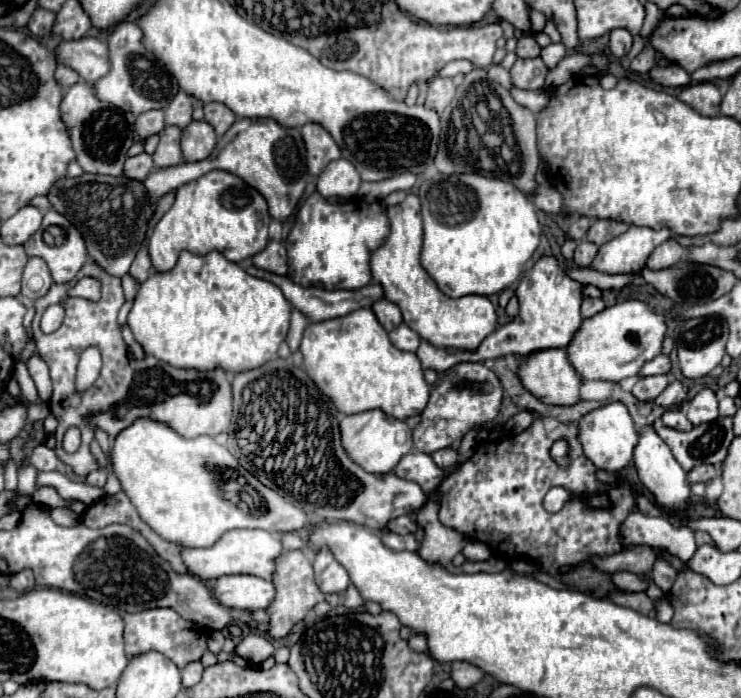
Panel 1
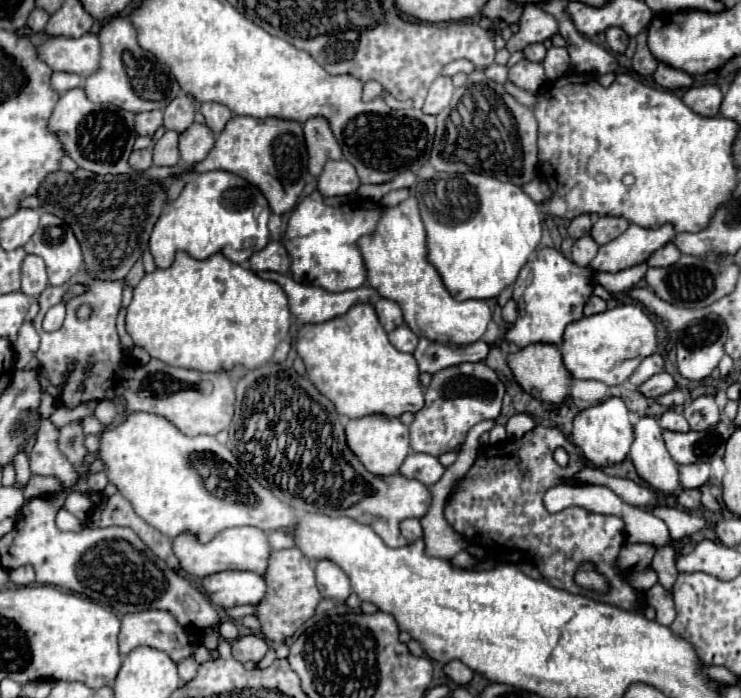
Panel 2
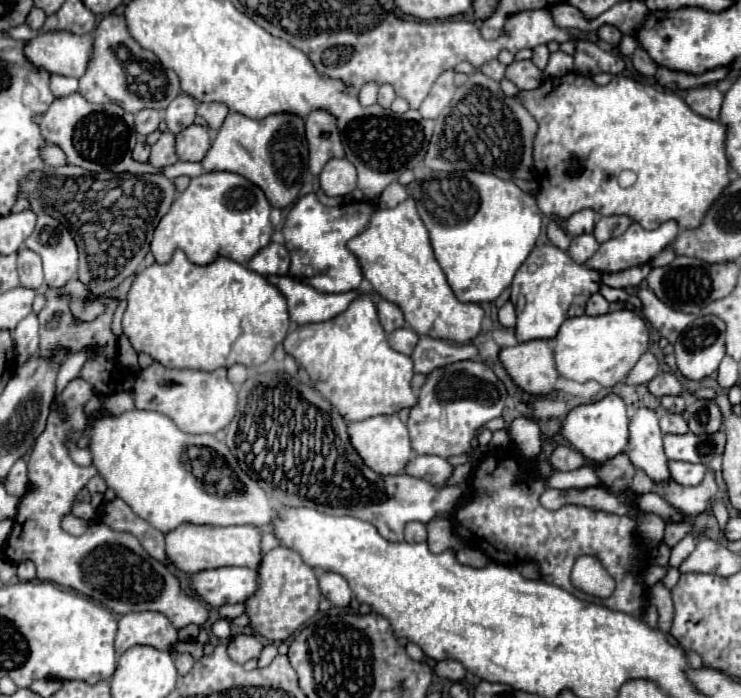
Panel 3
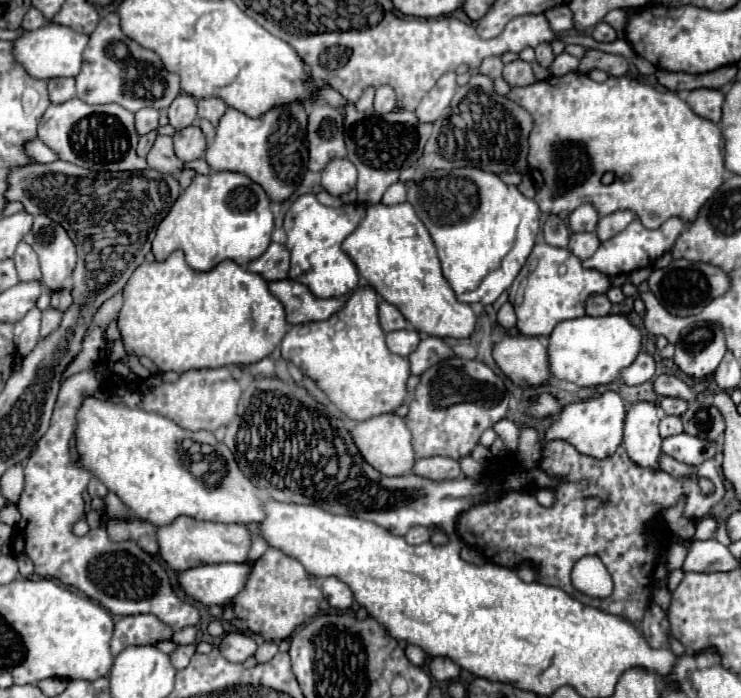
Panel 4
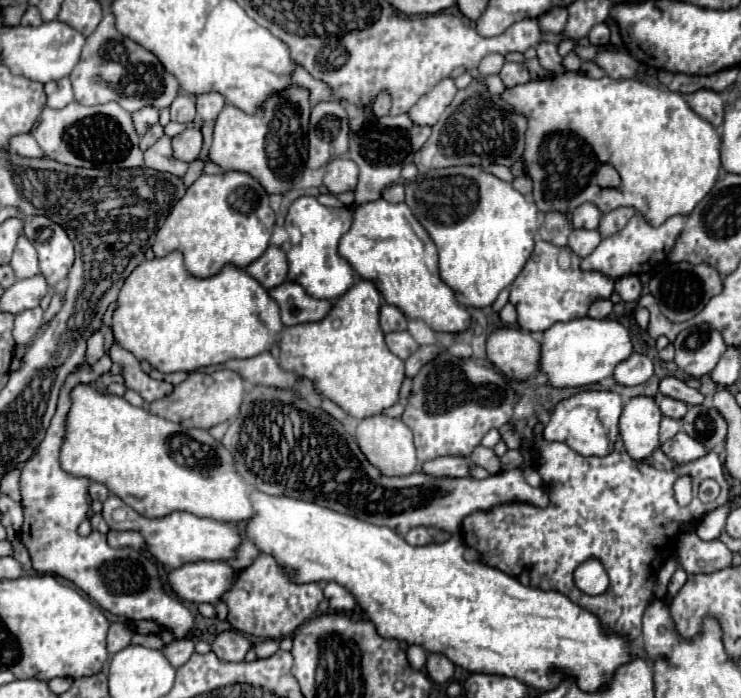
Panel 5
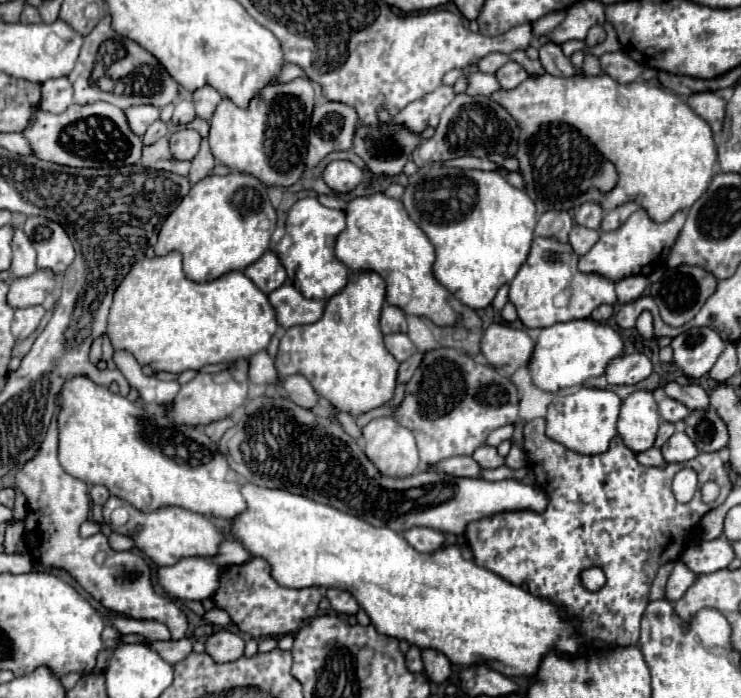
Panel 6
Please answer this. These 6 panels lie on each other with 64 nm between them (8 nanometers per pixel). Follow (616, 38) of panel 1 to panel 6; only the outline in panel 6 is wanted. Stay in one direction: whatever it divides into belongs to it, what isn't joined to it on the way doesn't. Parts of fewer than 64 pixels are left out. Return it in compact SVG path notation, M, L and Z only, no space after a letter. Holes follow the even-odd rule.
M592 26L592 28L588 30L586 44L588 44L588 46L596 46L596 44L604 42L604 38L606 38L606 32L604 32L604 28L602 28L602 26Z

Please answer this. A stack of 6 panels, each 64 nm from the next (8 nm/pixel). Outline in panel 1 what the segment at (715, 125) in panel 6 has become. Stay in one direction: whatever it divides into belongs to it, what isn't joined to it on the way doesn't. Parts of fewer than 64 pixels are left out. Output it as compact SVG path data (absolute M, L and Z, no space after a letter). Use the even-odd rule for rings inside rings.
M700 82L700 84L690 84L686 86L678 98L686 104L690 104L696 112L700 112L702 116L718 116L720 114L720 100L722 94L718 92L718 88L710 82Z

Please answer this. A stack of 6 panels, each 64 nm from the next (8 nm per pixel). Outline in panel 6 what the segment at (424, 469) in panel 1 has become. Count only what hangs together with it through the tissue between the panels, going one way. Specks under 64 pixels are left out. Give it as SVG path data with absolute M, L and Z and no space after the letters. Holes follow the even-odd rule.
M454 456L454 458L442 460L434 468L450 476L470 476L470 478L478 478L482 472L482 468L478 466L478 462L472 456Z

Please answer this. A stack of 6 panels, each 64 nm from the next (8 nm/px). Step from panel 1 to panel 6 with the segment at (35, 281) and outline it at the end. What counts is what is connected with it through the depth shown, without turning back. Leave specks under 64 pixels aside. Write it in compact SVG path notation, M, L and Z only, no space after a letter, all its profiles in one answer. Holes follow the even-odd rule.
M14 226L14 238L12 238L12 266L10 272L18 276L30 276L38 270L36 266L36 250L32 242L26 238L26 234Z

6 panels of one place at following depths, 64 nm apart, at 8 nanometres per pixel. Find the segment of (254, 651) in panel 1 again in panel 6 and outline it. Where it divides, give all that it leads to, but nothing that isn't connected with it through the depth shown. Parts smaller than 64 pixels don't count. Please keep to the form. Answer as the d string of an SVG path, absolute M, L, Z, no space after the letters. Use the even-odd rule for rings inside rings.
M228 630L214 632L206 642L206 652L214 658L214 662L234 662L244 654L244 640Z

